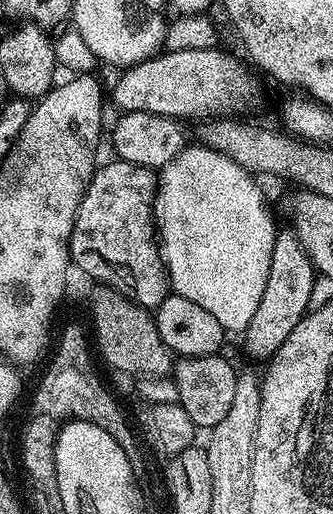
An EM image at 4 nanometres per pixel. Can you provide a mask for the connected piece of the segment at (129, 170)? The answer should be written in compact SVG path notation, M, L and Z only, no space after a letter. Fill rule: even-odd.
M110 159L110 164L105 164L96 169L91 178L91 182L86 184L85 193L81 199L81 204L77 208L77 217L75 218L75 226L73 233L69 239L69 255L72 263L77 264L90 276L91 279L97 280L93 282L116 282L115 286L124 296L128 296L137 304L148 310L156 310L163 302L163 298L167 298L171 294L171 285L169 282L169 273L165 271L165 262L161 259L161 250L158 241L155 239L155 215L154 204L157 201L157 182L159 179L158 173L151 168L144 168L138 164L132 164L126 160Z

